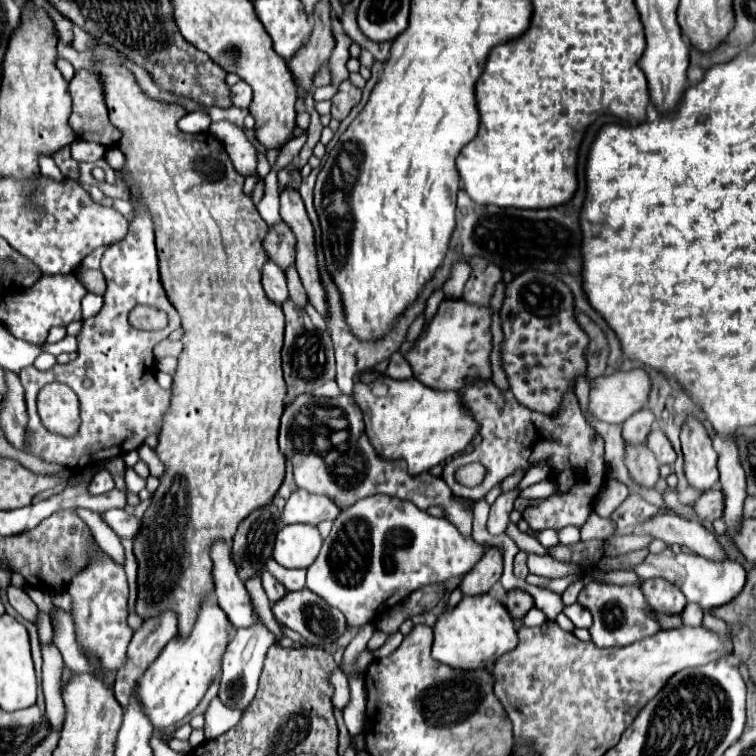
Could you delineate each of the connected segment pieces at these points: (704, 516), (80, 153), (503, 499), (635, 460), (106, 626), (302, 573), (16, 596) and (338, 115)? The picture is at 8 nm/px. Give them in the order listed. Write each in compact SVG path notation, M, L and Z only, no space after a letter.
M710 489L706 493L702 493L696 503L694 503L694 511L702 521L716 521L722 517L724 511L724 497L720 489Z
M76 139L76 141L70 145L70 149L72 149L72 157L74 157L78 163L84 163L84 161L88 161L88 163L100 161L102 155L104 155L104 151L106 151L102 145L86 143L86 141L80 141L80 139Z
M518 489L510 493L502 493L494 505L490 507L490 517L488 517L488 533L490 535L502 535L506 527L510 525L510 513L512 513L512 503L518 497Z
M644 443L636 445L636 447L626 445L626 467L628 467L634 483L638 483L640 487L646 487L646 489L656 487L656 483L660 479L658 461L654 459L654 455L648 451L648 447Z
M92 541L88 547L88 563L82 567L82 571L76 573L76 577L72 577L68 593L72 595L74 603L72 617L76 625L78 645L84 647L84 651L88 651L90 655L96 655L108 671L120 669L126 661L126 647L132 639L132 629L126 625L128 583L124 567L108 557L96 541Z
M274 559L266 563L266 569L288 589L288 591L298 591L306 583L306 569L286 569L278 565Z
M12 583L8 585L8 601L10 601L10 605L24 617L24 619L28 619L28 621L36 621L36 615L38 615L38 607L36 607L36 603L26 595L26 591L24 589L20 589L20 587L14 587Z
M350 79L342 81L340 87L338 87L338 93L332 97L332 117L342 121L350 113L350 109L354 105L358 105L360 97L362 97L362 89L354 87L350 83Z

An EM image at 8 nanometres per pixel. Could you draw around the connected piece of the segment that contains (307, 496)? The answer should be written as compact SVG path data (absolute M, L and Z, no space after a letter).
M298 489L290 495L284 511L282 521L288 523L310 523L318 525L324 519L336 519L340 509L324 495L312 495L304 489Z

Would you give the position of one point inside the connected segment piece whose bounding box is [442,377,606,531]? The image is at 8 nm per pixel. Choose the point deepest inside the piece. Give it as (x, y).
(513, 438)

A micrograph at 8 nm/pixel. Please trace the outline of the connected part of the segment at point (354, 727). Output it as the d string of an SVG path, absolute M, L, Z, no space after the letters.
M350 677L350 701L344 707L344 723L352 737L364 731L366 719L366 687L362 677Z

